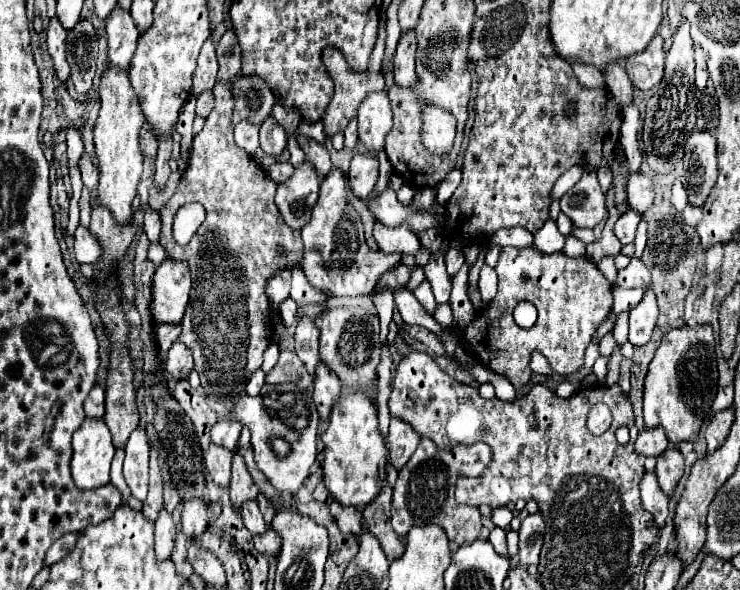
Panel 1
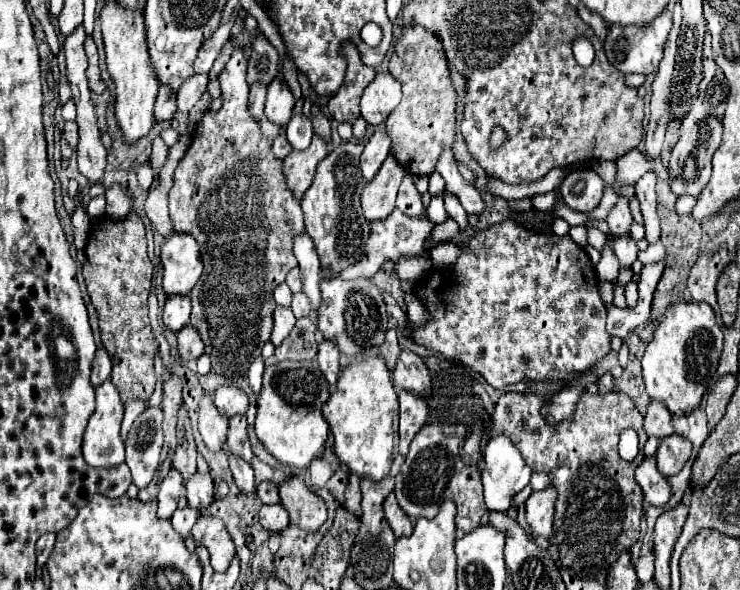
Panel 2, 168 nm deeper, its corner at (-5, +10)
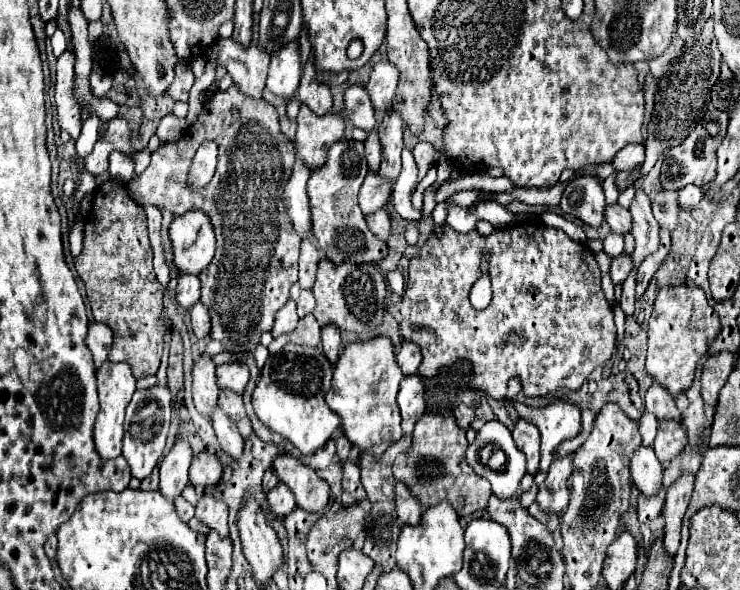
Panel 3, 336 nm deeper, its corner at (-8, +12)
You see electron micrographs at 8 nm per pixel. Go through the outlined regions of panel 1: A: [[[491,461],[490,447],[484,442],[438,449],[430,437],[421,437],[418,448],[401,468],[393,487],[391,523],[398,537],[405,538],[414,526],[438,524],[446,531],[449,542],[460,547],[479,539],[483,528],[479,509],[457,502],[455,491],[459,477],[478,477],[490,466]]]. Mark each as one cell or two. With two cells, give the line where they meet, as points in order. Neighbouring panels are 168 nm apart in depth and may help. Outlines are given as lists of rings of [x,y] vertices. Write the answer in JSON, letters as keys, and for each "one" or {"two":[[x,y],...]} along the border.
{"A":"one"}

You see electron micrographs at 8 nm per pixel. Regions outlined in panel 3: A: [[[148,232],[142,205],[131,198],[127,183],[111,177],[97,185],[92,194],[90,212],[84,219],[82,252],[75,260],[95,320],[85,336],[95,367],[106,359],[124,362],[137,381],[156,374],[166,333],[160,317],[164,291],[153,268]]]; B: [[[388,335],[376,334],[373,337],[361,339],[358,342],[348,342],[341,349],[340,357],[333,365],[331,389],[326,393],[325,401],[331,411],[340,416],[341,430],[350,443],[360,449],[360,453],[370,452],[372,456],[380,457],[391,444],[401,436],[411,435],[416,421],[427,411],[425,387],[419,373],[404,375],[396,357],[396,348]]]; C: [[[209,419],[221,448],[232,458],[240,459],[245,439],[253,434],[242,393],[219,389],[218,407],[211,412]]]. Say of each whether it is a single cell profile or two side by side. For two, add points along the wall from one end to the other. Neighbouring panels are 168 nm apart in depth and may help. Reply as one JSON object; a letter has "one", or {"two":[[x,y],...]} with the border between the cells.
{"A":{"two":[[95,321],[104,323],[112,332],[112,343],[107,353],[108,358]]},"B":{"two":[[404,375],[396,394],[401,417],[400,426],[404,432]]},"C":{"two":[[218,407],[229,417],[239,433],[245,438]]}}

